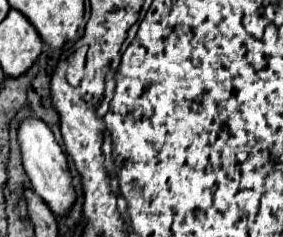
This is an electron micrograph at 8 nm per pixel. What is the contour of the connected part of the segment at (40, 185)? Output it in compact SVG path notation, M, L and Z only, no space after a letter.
M29 117L19 127L19 143L23 153L23 167L25 167L25 173L29 175L31 187L57 217L67 217L69 209L75 203L75 189L71 185L73 177L71 177L71 171L67 169L69 167L67 157L63 155L63 149L55 141L51 129L41 119Z

